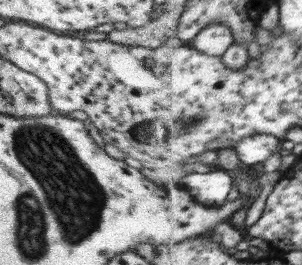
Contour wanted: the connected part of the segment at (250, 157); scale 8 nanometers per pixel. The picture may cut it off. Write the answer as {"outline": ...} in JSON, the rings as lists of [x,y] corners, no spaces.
{"outline":[[[255,134],[243,138],[234,148],[245,166],[262,164],[279,151],[282,140],[271,134]]]}

